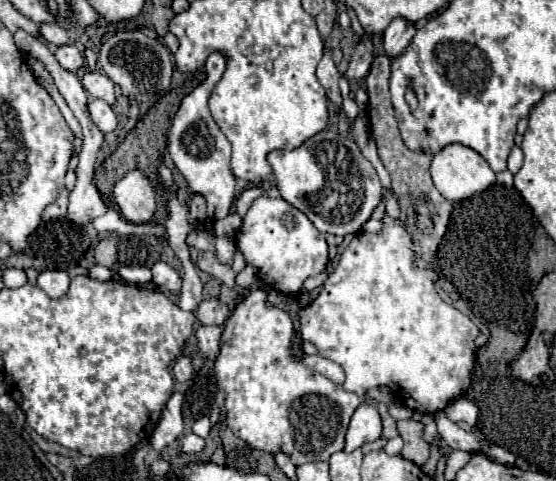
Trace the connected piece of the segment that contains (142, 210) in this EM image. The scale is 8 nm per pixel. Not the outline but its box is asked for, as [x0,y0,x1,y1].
[113,169,155,223]

